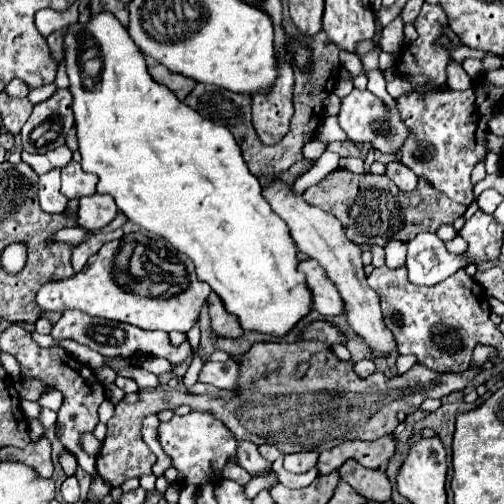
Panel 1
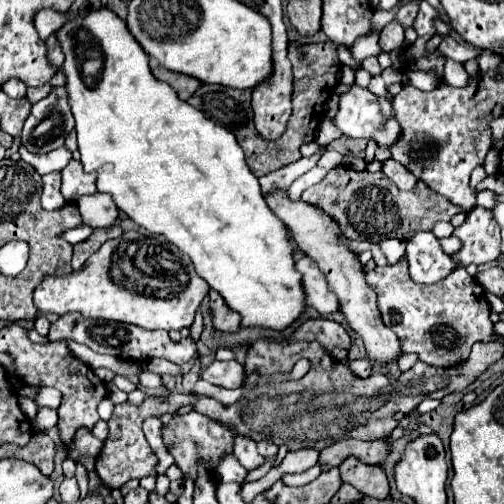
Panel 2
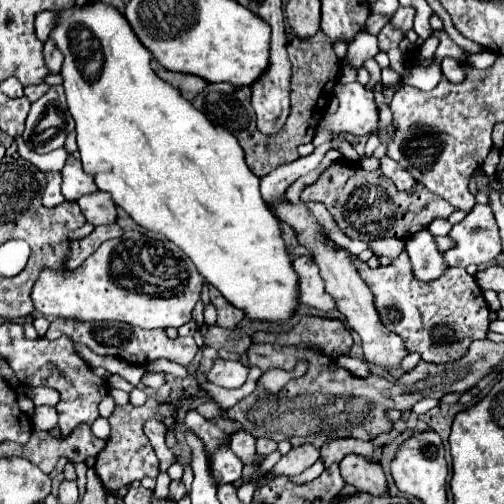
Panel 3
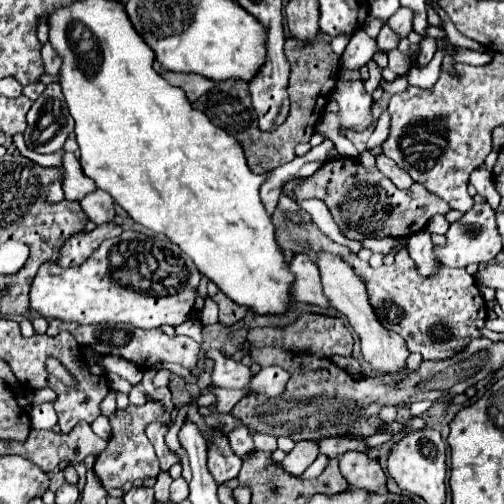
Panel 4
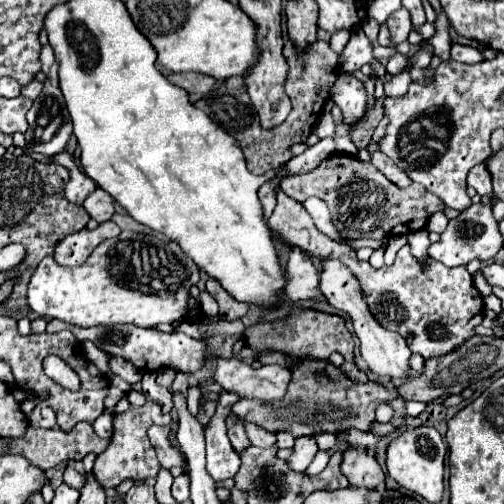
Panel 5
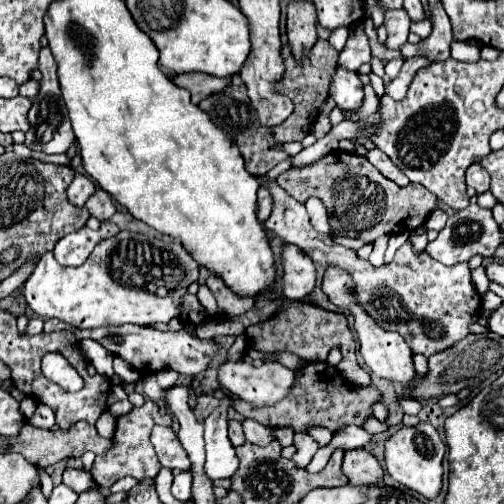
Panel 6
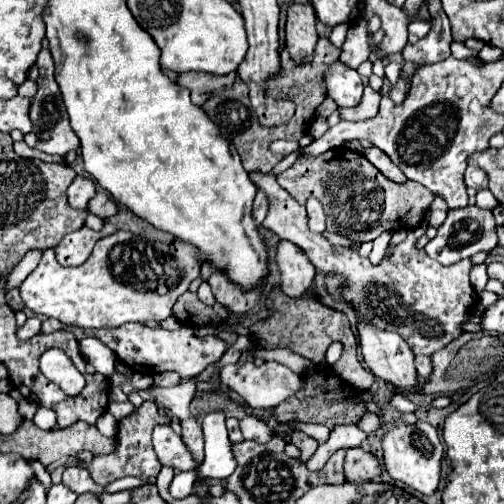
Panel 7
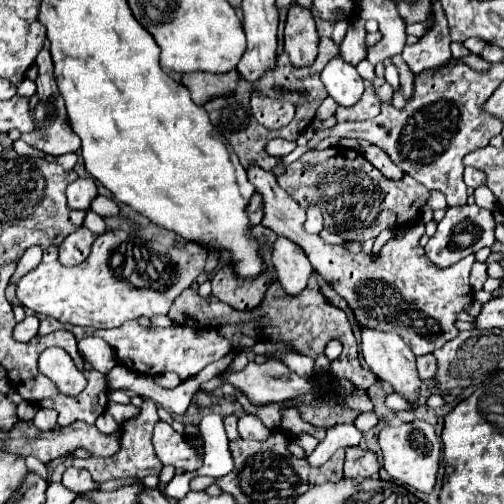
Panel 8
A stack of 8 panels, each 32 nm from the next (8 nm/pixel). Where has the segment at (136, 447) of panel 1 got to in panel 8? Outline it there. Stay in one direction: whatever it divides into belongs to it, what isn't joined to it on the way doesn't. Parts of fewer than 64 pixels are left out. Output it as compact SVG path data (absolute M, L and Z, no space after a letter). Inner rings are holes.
M144 400L142 404L142 412L132 418L132 420L126 420L122 424L122 448L120 452L116 452L116 456L110 456L110 458L74 458L72 460L72 466L76 468L86 468L94 480L98 482L104 482L104 480L112 480L112 478L144 478L148 474L152 476L158 476L160 470L162 470L162 464L160 460L156 460L156 454L154 454L154 448L152 448L152 428L154 424L158 422L158 414L156 414L156 404L152 400Z

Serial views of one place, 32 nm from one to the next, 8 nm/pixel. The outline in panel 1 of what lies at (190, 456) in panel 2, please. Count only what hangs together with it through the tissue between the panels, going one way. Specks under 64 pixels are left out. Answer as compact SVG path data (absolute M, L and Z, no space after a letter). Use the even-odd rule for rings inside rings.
M196 410L184 416L174 414L168 422L160 424L158 432L164 452L172 458L172 466L180 472L180 482L198 486L202 480L210 480L216 488L222 488L222 468L226 460L236 460L236 438L218 418Z

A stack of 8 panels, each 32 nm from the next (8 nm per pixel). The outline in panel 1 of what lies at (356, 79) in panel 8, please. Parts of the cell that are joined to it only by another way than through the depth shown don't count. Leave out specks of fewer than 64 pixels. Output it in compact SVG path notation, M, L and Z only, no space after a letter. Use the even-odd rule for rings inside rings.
M354 88L348 96L342 98L340 112L338 112L338 124L348 134L350 140L370 142L376 150L390 152L390 154L394 154L396 148L400 148L400 142L404 142L404 136L408 136L408 128L404 128L400 116L396 116L396 112L394 112L394 118L388 118L388 112L386 112L382 100L376 98L372 92L358 90L358 88Z

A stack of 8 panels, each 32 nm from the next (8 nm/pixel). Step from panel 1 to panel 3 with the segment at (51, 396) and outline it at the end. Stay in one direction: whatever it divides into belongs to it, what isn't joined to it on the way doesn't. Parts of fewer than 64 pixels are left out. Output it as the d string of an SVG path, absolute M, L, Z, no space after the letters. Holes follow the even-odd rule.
M34 388L32 390L32 402L36 406L40 406L40 404L56 406L58 400L60 400L60 396L58 396L58 392L54 388Z

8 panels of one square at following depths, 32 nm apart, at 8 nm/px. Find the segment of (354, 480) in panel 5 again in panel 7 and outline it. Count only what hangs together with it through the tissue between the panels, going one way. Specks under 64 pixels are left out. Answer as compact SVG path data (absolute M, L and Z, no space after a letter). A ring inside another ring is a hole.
M348 448L344 460L344 476L352 482L378 480L380 478L380 462L372 452L362 448Z

